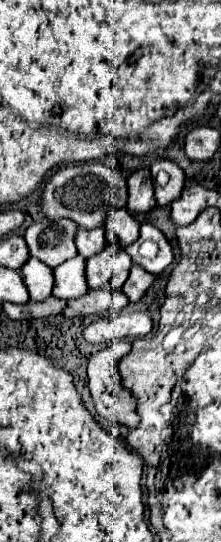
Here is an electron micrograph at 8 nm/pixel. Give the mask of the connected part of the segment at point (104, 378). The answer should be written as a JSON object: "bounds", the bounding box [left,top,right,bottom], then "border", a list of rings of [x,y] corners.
{"bounds":[87,340,139,428],"border":[[[127,340],[111,342],[105,350],[91,356],[91,360],[87,364],[87,376],[89,376],[89,388],[91,388],[95,410],[101,416],[105,416],[109,422],[123,424],[127,428],[135,428],[135,424],[139,424],[139,416],[129,416],[129,412],[135,408],[135,400],[131,398],[131,394],[127,394],[123,390],[121,374],[119,374],[119,362],[123,360],[123,356],[127,356],[127,352],[131,352],[131,342],[127,342]]]}

